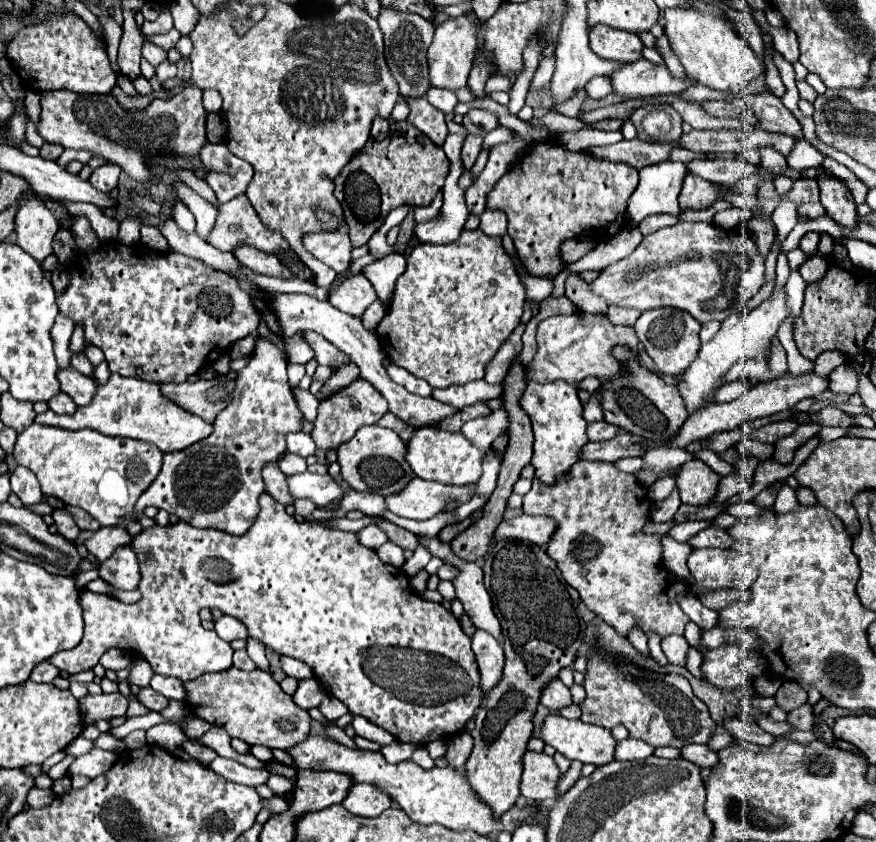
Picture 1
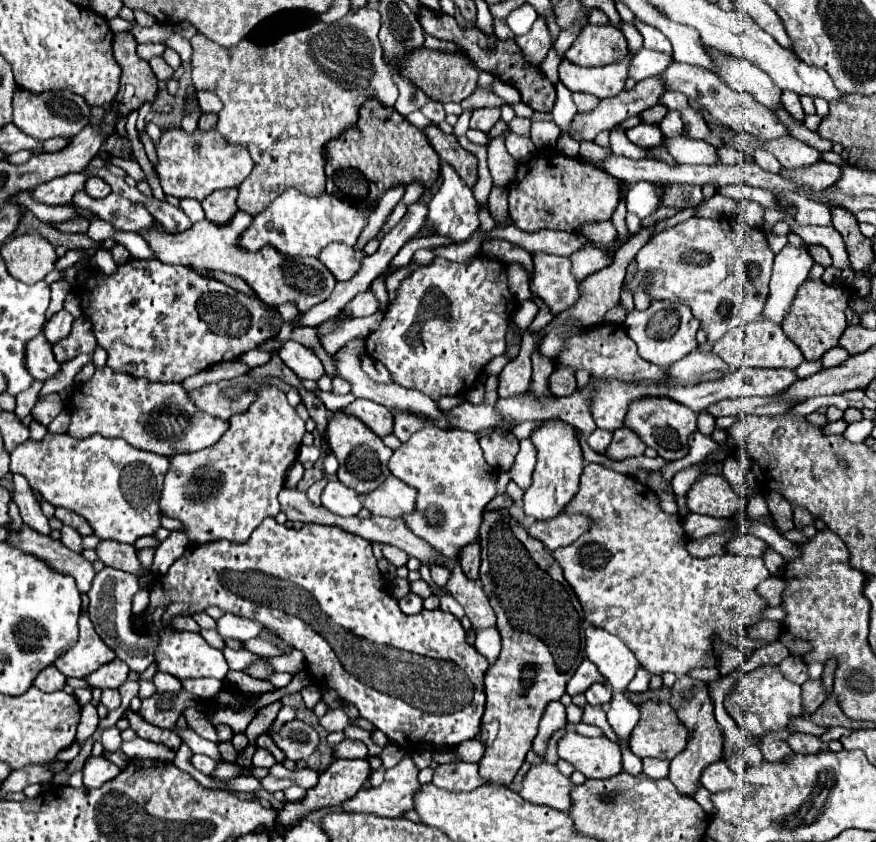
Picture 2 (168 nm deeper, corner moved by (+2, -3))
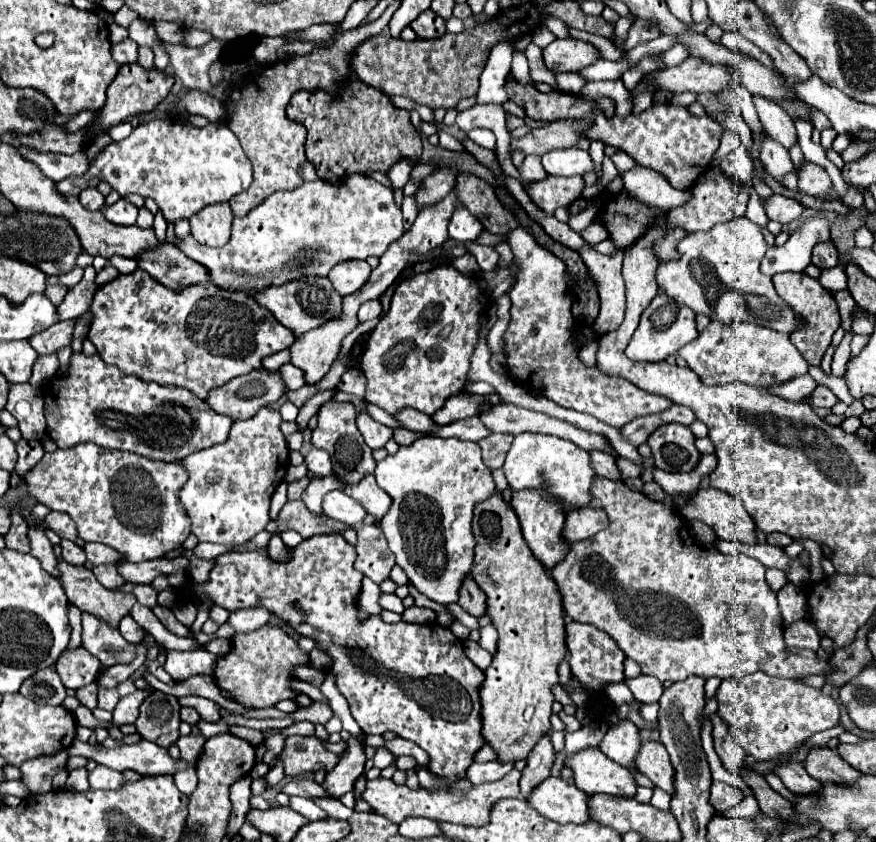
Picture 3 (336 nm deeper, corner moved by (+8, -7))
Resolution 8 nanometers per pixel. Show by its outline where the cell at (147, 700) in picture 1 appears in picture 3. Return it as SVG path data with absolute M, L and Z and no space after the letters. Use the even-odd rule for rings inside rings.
M154 691L140 707L140 717L136 719L138 735L146 741L154 741L156 745L168 749L180 737L180 705L172 695L164 695Z

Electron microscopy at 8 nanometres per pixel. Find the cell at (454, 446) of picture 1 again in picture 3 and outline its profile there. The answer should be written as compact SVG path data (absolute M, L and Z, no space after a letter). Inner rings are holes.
M436 435L420 437L412 445L400 447L398 453L382 459L374 469L374 477L378 487L382 487L392 497L392 505L388 513L380 519L380 529L384 531L388 539L388 547L396 555L396 565L404 569L404 573L408 575L408 581L428 599L440 605L456 603L458 589L464 577L470 573L472 561L474 561L476 539L470 529L474 503L484 501L484 497L488 499L496 489L492 481L492 473L480 457L478 443L460 441L460 439L442 439ZM442 537L466 537L466 555L460 555L458 551L450 551L448 547L462 547L462 545L448 543Z

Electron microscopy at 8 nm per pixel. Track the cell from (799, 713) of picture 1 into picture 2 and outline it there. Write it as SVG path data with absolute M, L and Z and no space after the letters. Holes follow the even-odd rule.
M806 681L802 685L802 705L806 709L806 715L814 713L826 699L826 691L822 689L820 681Z

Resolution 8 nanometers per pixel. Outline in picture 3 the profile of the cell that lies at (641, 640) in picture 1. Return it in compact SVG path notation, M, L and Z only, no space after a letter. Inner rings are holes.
M618 721L616 727L608 729L604 739L600 741L600 747L606 755L610 755L610 759L630 769L630 773L638 771L634 759L640 749L640 739L638 739L638 727L634 723Z

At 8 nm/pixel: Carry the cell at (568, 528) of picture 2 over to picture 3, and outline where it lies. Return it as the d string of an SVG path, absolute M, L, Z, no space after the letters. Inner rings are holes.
M592 507L574 509L572 513L566 515L564 539L568 543L588 539L588 537L596 535L598 531L606 529L608 523L610 523L610 519L608 519L608 515L602 509L592 509Z

